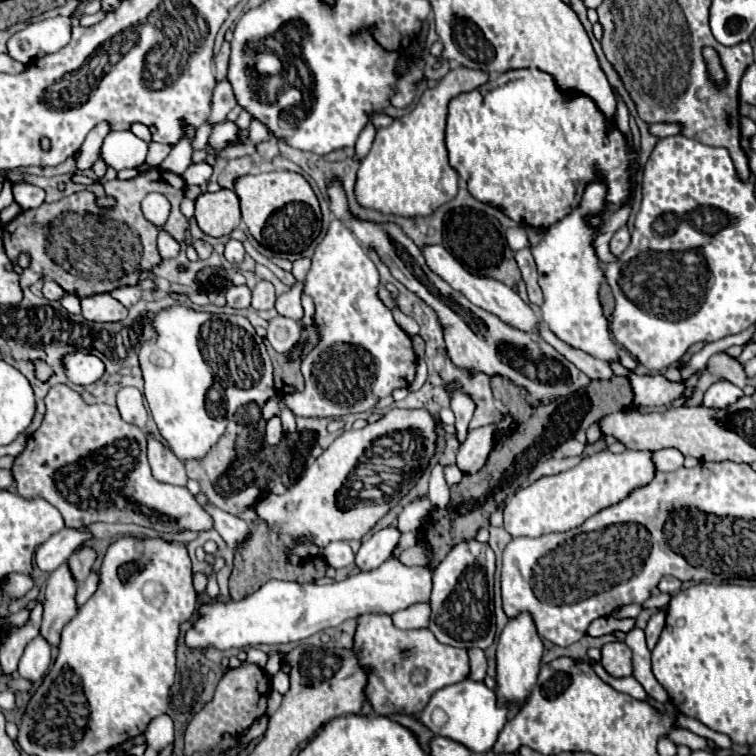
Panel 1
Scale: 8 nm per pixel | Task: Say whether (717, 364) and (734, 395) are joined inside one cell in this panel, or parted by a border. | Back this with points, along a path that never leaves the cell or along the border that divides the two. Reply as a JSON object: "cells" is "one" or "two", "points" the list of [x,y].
{"cells":"two","points":[[702,405],[706,391],[714,383],[717,383],[718,381],[729,381],[730,383],[733,383],[734,385],[737,385],[738,387],[742,388]]}

